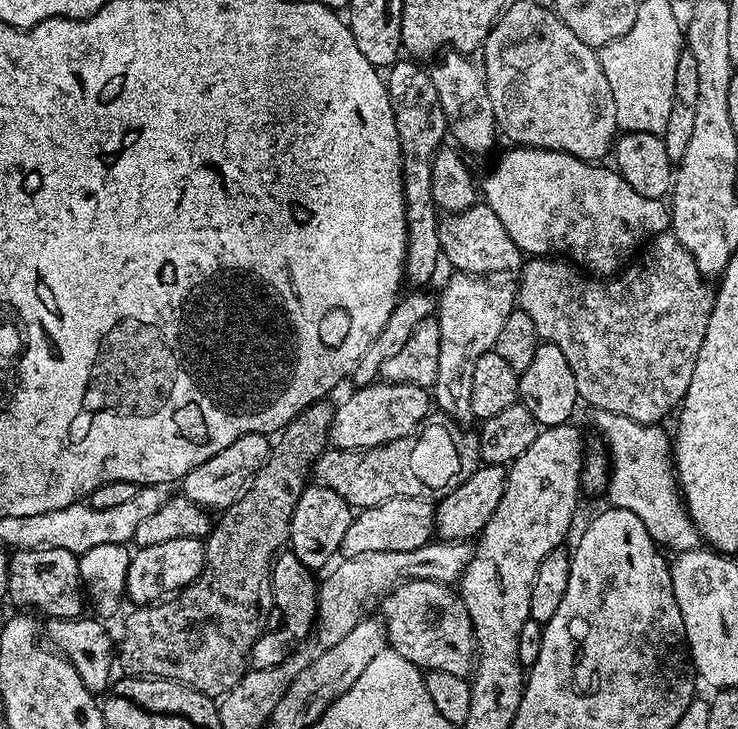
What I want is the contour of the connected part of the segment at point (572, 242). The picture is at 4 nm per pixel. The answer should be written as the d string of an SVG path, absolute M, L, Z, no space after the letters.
M512 146L509 149L493 166L492 173L484 182L482 180L482 200L494 210L494 214L498 214L502 226L506 226L506 234L510 234L521 253L532 258L548 258L555 254L597 277L612 278L652 237L669 231L672 222L669 205L663 199L638 194L630 182L620 177L615 167L603 168L603 163L579 160L565 152L551 152L545 148Z

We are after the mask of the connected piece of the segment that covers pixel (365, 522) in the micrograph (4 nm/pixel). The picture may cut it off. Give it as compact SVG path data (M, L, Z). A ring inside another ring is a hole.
M390 498L378 506L359 509L353 515L346 534L342 535L339 555L378 554L398 550L418 550L433 539L436 526L434 504L428 498Z

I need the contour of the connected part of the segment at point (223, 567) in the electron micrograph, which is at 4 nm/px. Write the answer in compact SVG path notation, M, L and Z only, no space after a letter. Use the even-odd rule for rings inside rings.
M327 399L318 400L308 408L304 408L285 428L281 428L275 439L271 441L267 460L265 460L262 467L252 475L247 488L244 489L244 493L242 493L229 508L223 509L223 511L219 513L220 520L218 516L218 519L213 523L212 530L208 533L204 546L204 565L195 582L186 585L185 588L180 589L179 593L173 595L171 598L165 598L154 604L136 606L131 609L133 612L124 620L124 637L118 640L118 647L114 652L114 664L121 677L173 680L179 684L184 684L188 688L193 688L194 691L200 692L209 698L223 698L231 688L238 686L238 682L244 677L244 673L249 667L254 642L265 631L266 617L274 608L272 603L272 562L276 558L276 553L281 551L281 549L289 543L288 535L290 534L291 518L294 514L295 504L298 502L299 496L309 483L310 473L313 471L316 460L326 451L330 444L332 419L334 418L336 410L331 403L329 405L328 403L329 401Z

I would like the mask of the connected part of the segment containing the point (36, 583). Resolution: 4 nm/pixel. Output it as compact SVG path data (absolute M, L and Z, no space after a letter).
M39 548L13 551L8 558L7 599L17 604L17 609L31 610L44 618L74 620L86 608L86 593L80 583L80 562L77 553L70 550Z

